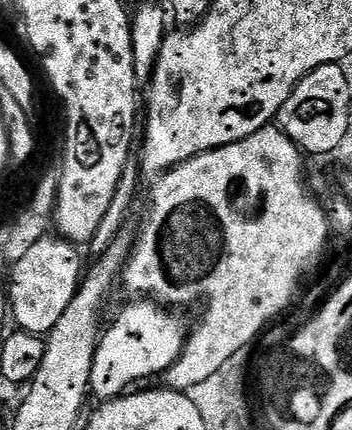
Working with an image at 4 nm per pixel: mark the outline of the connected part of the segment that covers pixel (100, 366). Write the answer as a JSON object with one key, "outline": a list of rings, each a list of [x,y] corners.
{"outline":[[[139,301],[143,303],[131,303],[111,324],[106,324],[105,330],[99,336],[99,342],[95,345],[95,356],[93,357],[93,369],[91,370],[91,385],[89,388],[96,400],[106,401],[117,399],[128,389],[134,388],[138,379],[149,379],[153,375],[162,376],[172,364],[176,362],[184,343],[187,342],[189,327],[183,324],[179,315],[174,315],[174,310],[160,305],[155,301]]]}

